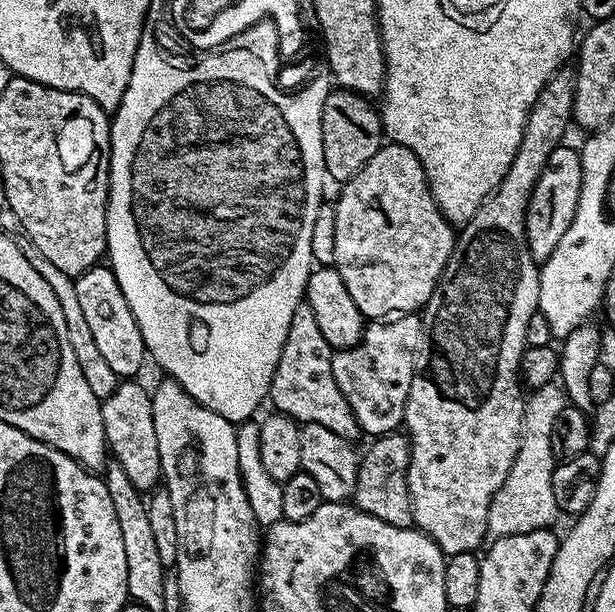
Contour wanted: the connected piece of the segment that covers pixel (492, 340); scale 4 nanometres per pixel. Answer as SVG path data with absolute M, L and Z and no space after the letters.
M561 66L555 74L542 86L538 98L534 98L534 106L530 106L530 114L526 118L526 126L522 134L522 142L518 146L518 154L514 154L514 162L510 162L510 170L498 182L498 186L478 206L478 214L470 218L468 224L459 229L456 244L452 247L450 258L440 275L440 281L432 291L426 307L422 312L424 322L424 345L420 351L420 357L416 363L416 373L410 382L410 394L404 407L403 427L406 429L408 441L412 444L410 454L410 466L408 467L408 489L410 490L410 502L412 503L412 522L420 531L425 532L434 543L436 543L445 557L463 552L476 552L485 543L487 534L487 514L491 500L498 493L499 487L506 481L506 476L514 464L515 456L520 448L521 432L523 430L523 410L525 397L521 394L521 381L518 379L520 360L524 356L526 347L526 326L530 326L530 318L537 312L540 306L538 298L538 286L540 285L540 269L537 261L532 259L528 243L526 242L526 226L524 225L524 212L530 202L530 194L538 182L538 178L548 167L548 159L555 148L561 147L564 135L568 132L568 124L573 123L572 107L576 97L576 72L568 66Z

